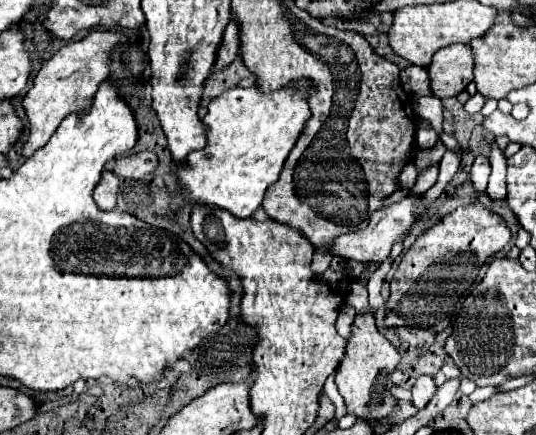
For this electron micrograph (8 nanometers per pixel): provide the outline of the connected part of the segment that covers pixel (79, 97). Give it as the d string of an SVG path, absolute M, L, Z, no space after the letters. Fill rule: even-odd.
M92 31L80 41L70 41L62 47L52 59L44 61L42 69L34 77L32 89L26 93L22 107L28 113L28 141L24 143L22 157L30 157L36 149L40 149L62 123L62 119L70 113L86 113L90 109L90 101L98 91L98 85L106 79L110 67L110 51L118 45L126 43L128 37L110 31Z

